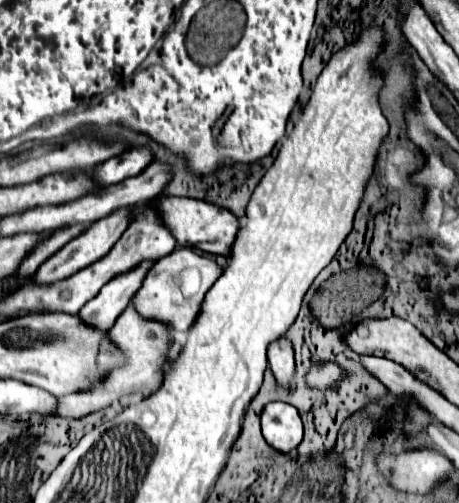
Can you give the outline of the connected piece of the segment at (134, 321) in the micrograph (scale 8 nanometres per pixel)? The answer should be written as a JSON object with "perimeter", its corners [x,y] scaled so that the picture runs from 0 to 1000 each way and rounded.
{"perimeter":[[[279,606],[270,614],[270,622],[253,634],[253,642],[240,658],[240,670],[244,670],[244,678],[253,678],[275,698],[275,706],[279,706],[275,730],[248,734],[222,761],[200,765],[187,777],[131,789],[126,793],[126,825],[157,829],[157,833],[179,833],[196,821],[209,821],[218,813],[240,809],[248,797],[261,797],[261,793],[305,777],[309,769],[314,769],[314,789],[322,789],[327,781],[336,781],[353,765],[353,730],[357,730],[357,718],[362,718],[362,702],[366,702],[370,686],[379,682],[370,646],[362,646],[362,642],[353,646],[349,638],[318,634],[288,606]]]}

